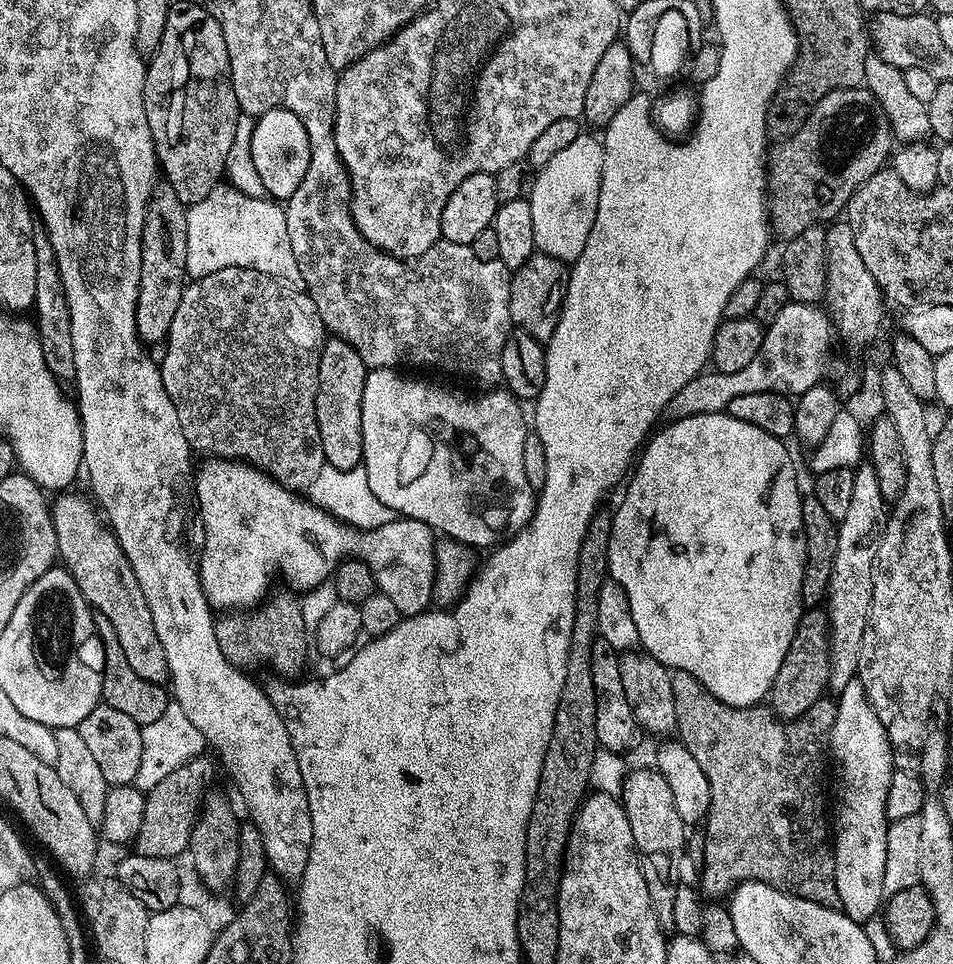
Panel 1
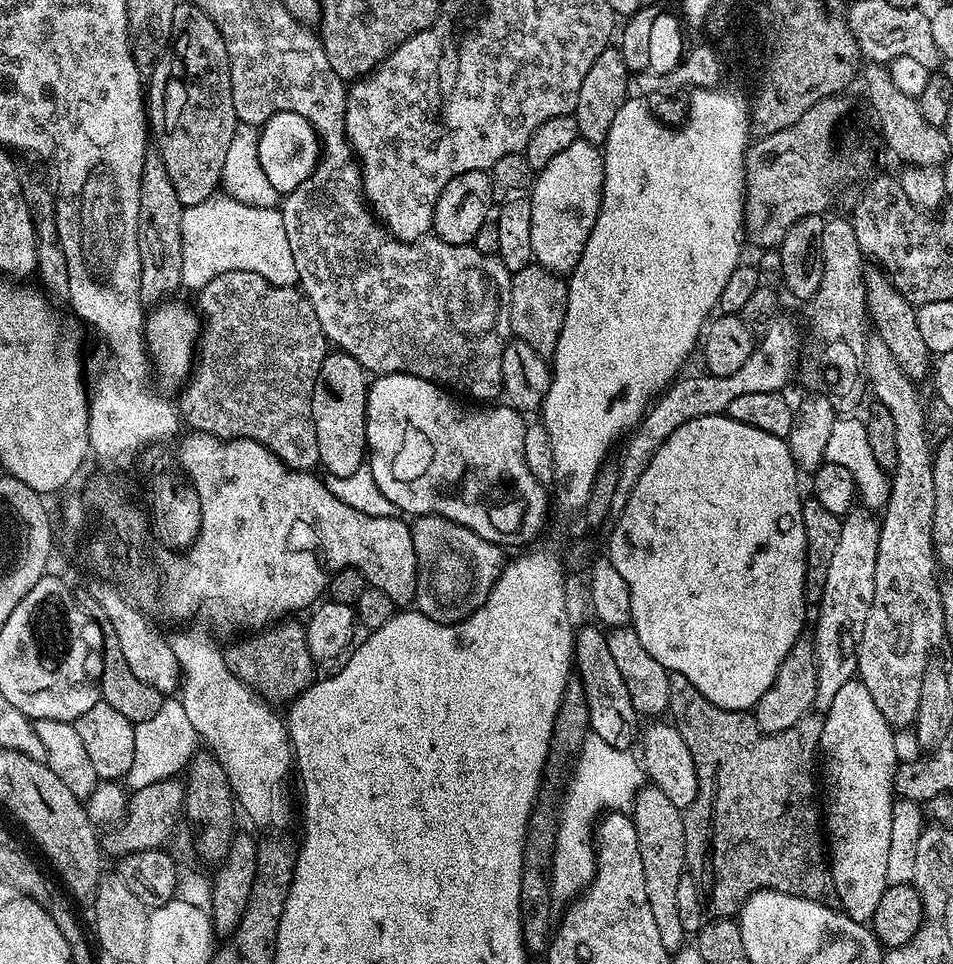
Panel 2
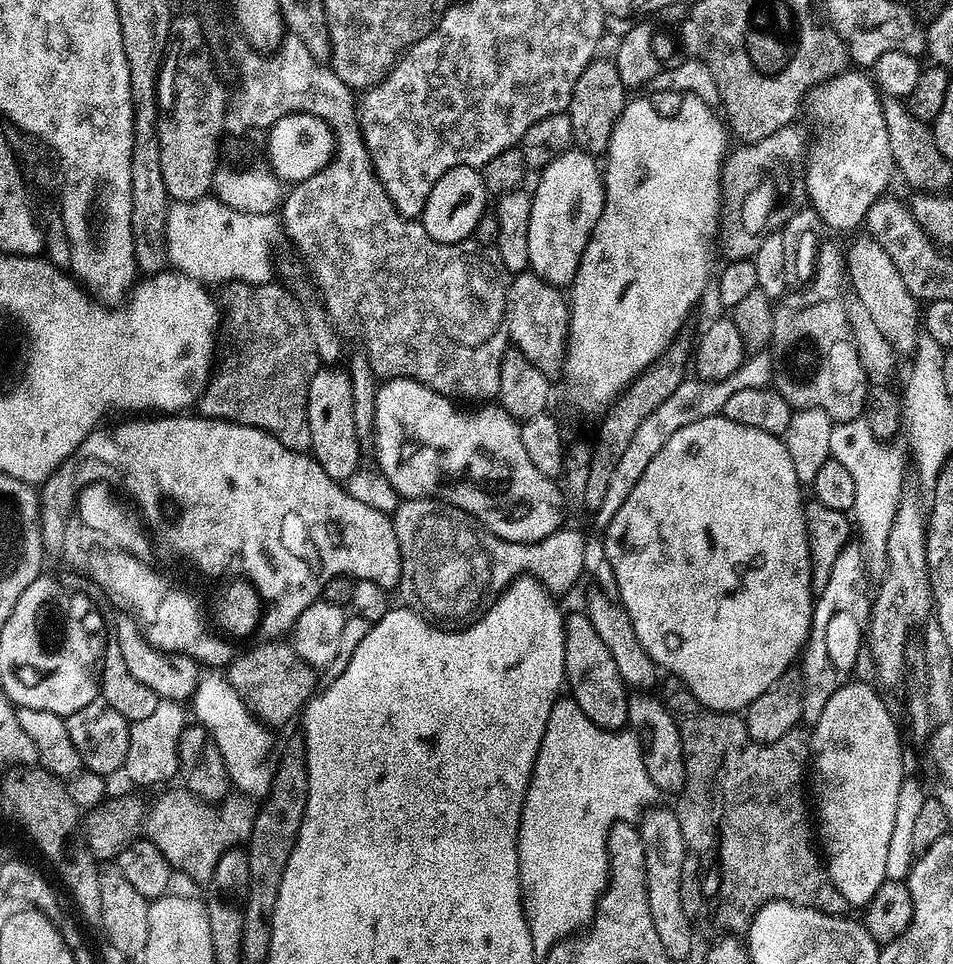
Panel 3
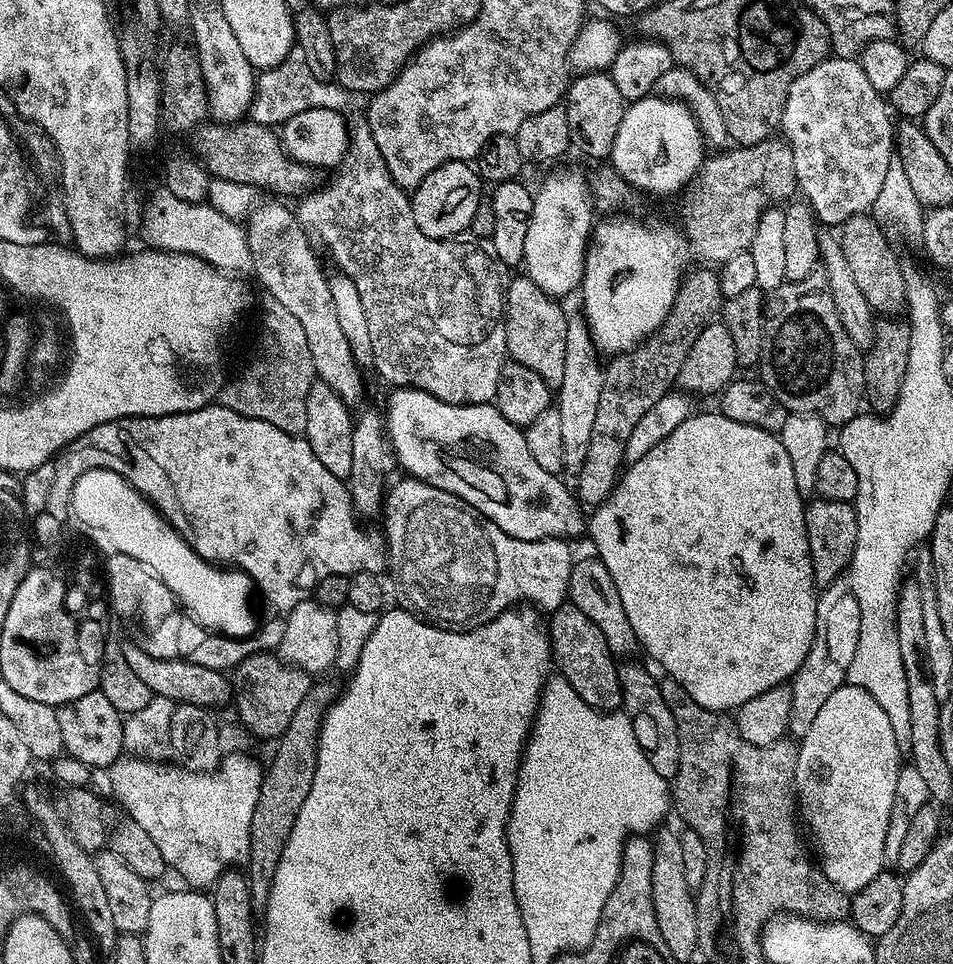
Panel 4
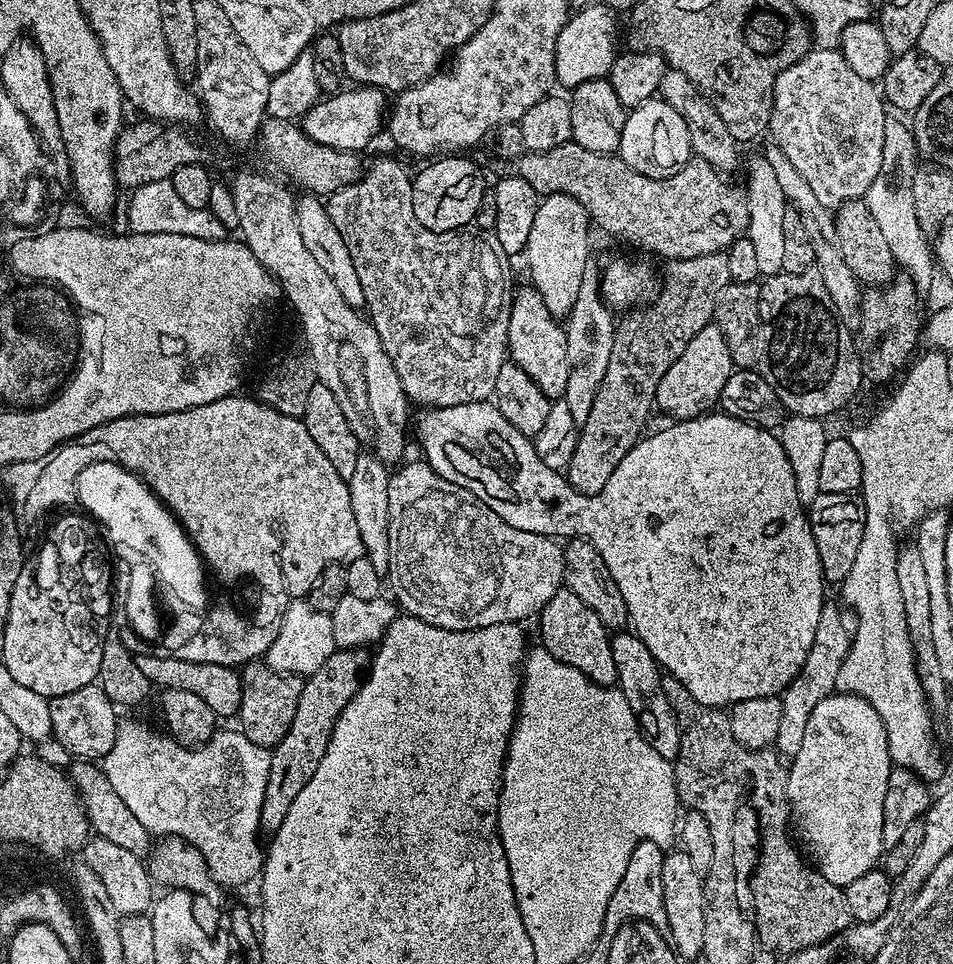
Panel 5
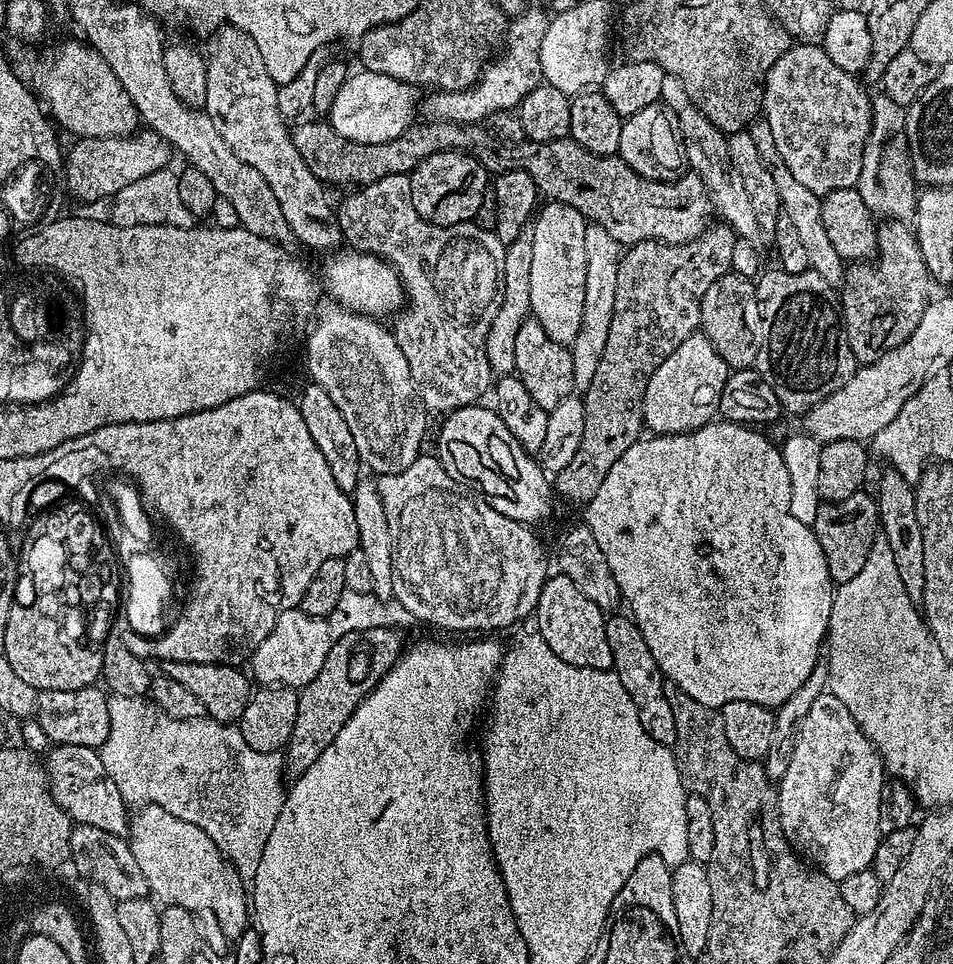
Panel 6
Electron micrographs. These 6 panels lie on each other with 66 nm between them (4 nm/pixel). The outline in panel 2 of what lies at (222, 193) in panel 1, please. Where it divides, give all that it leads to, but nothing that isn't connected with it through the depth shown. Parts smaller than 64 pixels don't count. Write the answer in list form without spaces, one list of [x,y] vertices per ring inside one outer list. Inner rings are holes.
[[[217,194],[206,198],[206,202],[198,202],[198,206],[190,206],[185,208],[182,214],[182,285],[185,289],[199,290],[202,286],[206,286],[206,282],[210,282],[210,278],[218,278],[218,274],[230,274],[230,270],[246,270],[258,274],[262,278],[266,278],[266,282],[270,282],[274,286],[282,286],[283,288],[296,288],[298,284],[298,270],[294,270],[294,254],[290,254],[290,241],[286,238],[286,226],[282,222],[282,214],[279,207],[263,209],[261,206],[246,205],[244,202],[235,201],[234,198]]]

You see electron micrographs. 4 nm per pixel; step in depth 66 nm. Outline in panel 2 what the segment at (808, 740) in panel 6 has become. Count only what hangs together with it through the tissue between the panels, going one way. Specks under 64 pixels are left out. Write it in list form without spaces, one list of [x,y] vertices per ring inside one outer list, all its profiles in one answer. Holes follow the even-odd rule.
[[[858,678],[846,682],[828,711],[823,713],[819,751],[822,753],[822,776],[828,779],[828,814],[826,810],[826,844],[830,849],[830,867],[835,899],[839,907],[854,922],[867,925],[878,902],[888,888],[886,861],[890,854],[890,822],[896,787],[896,736],[893,725],[878,710],[870,690]]]

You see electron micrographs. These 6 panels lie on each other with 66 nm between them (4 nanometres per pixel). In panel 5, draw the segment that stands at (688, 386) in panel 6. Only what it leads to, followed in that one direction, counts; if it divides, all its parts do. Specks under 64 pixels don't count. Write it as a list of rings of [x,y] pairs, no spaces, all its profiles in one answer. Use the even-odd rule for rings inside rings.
[[[715,322],[706,325],[694,338],[690,338],[690,346],[682,350],[678,362],[662,374],[662,382],[658,382],[655,407],[673,421],[693,420],[715,409],[720,403],[722,386],[731,378],[734,365],[730,358],[730,350],[726,346],[726,338]]]

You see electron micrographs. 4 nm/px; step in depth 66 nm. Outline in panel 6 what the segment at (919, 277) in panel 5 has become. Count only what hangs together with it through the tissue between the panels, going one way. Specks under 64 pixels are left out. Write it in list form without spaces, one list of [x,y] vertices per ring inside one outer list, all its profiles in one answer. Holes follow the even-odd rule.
[[[883,94],[873,97],[872,128],[865,143],[858,183],[860,199],[866,202],[873,214],[885,212],[888,215],[885,217],[895,218],[900,222],[907,221],[915,213],[918,195],[918,185],[912,177],[904,113],[903,105],[894,102],[890,97]]]

